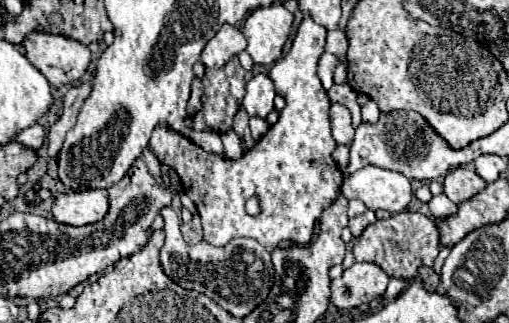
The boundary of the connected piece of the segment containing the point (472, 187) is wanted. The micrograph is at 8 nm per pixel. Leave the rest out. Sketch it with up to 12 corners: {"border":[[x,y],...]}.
{"border":[[471,166],[445,176],[443,192],[461,204],[487,182]]}

